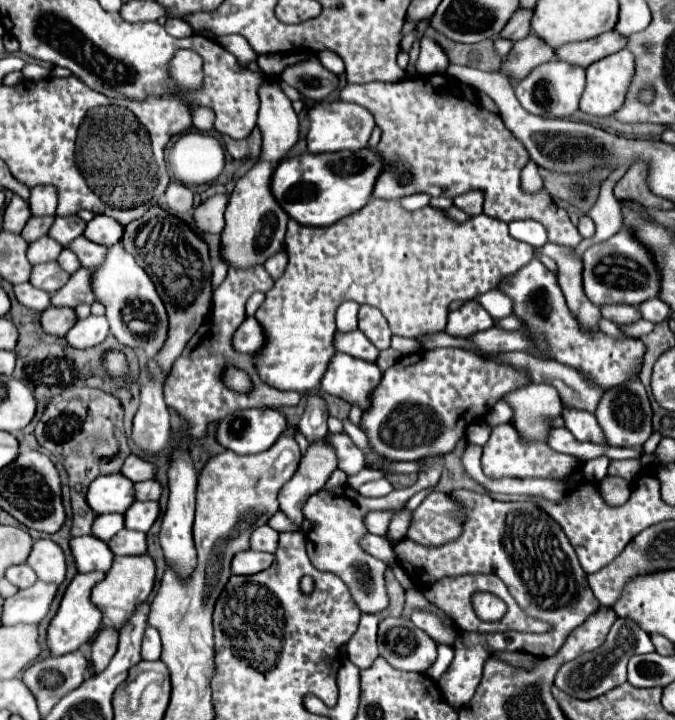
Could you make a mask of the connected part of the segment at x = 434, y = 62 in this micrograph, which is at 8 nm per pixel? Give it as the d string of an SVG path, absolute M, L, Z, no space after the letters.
M431 37L421 39L421 53L417 59L417 71L427 73L427 71L445 71L449 67L449 57L447 53L439 47L439 43Z

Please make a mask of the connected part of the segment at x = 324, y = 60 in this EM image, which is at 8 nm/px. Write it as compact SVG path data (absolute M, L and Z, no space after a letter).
M324 50L318 53L321 64L329 71L340 75L345 72L345 64L341 57L333 51Z

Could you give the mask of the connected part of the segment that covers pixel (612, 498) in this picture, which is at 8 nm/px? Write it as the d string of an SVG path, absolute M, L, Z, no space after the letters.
M605 477L599 483L599 493L601 493L601 497L605 497L607 505L617 507L629 499L631 485L627 481L623 481L621 477Z

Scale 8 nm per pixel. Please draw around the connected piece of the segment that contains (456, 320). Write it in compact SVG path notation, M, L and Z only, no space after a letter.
M467 301L463 307L449 313L447 335L451 337L471 337L473 333L485 331L493 327L493 319L489 313L475 301Z

